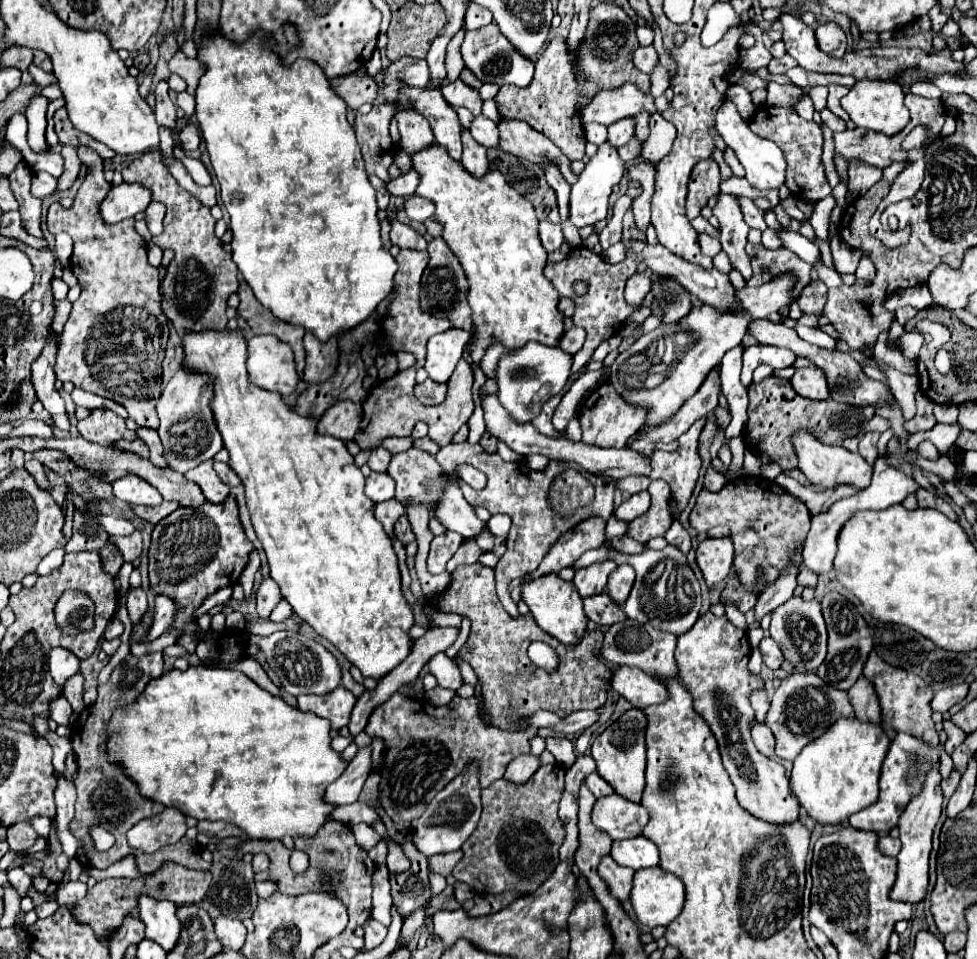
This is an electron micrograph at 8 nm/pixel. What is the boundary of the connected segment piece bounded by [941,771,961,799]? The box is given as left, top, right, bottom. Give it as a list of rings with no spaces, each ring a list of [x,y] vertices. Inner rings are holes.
[[[953,771],[947,779],[943,779],[941,781],[941,787],[943,787],[943,797],[951,797],[953,793],[955,793],[955,789],[957,789],[957,785],[959,785],[959,779],[961,779],[961,775],[957,773],[957,771]]]

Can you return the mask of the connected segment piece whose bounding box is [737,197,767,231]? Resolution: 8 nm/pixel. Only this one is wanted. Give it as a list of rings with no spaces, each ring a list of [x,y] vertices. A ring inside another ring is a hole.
[[[737,197],[737,201],[739,201],[739,205],[741,205],[741,213],[743,213],[745,223],[747,223],[749,227],[753,227],[753,229],[765,231],[765,229],[767,229],[767,223],[765,223],[765,219],[763,219],[765,211],[759,209],[759,207],[757,207],[751,199],[747,199],[747,197]]]

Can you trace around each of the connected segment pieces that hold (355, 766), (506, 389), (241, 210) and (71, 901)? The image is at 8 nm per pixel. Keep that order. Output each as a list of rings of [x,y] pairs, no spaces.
[[[365,747],[357,751],[357,755],[345,767],[341,777],[327,787],[323,801],[335,807],[355,803],[361,795],[365,779],[369,777],[369,771],[371,771],[371,747]]]
[[[527,343],[515,353],[503,353],[497,367],[497,385],[499,401],[513,415],[515,421],[527,423],[541,413],[543,403],[557,395],[571,375],[571,355],[559,347],[545,347],[541,343]]]
[[[219,31],[213,37],[203,37],[203,47],[199,49],[199,59],[207,65],[207,73],[201,77],[197,87],[197,121],[199,129],[203,133],[203,139],[207,143],[207,151],[213,163],[213,171],[221,185],[221,197],[223,203],[231,215],[231,257],[235,265],[239,267],[243,279],[253,289],[257,301],[267,307],[279,321],[301,325],[305,331],[313,333],[321,343],[329,341],[331,337],[343,335],[351,329],[355,329],[359,323],[371,317],[371,313],[377,309],[377,305],[391,293],[393,287],[393,275],[397,271],[397,263],[393,255],[383,247],[381,233],[379,233],[379,219],[377,219],[377,203],[375,203],[375,189],[369,183],[365,161],[361,157],[355,133],[351,125],[347,123],[347,105],[341,101],[331,89],[329,79],[325,73],[321,73],[321,67],[313,65],[311,61],[297,59],[293,65],[285,67],[279,63],[279,57],[271,51],[273,39],[265,33],[255,33],[245,43],[235,45],[233,41],[225,39]]]
[[[69,881],[69,883],[59,883],[57,885],[57,903],[63,907],[73,907],[79,899],[83,899],[87,895],[87,885],[81,881]]]

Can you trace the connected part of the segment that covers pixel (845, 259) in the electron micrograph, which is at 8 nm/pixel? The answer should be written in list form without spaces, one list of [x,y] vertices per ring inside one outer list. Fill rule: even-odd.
[[[838,235],[830,238],[829,243],[830,248],[833,249],[833,261],[835,261],[837,271],[839,273],[855,273],[863,253],[857,249],[851,249]]]

